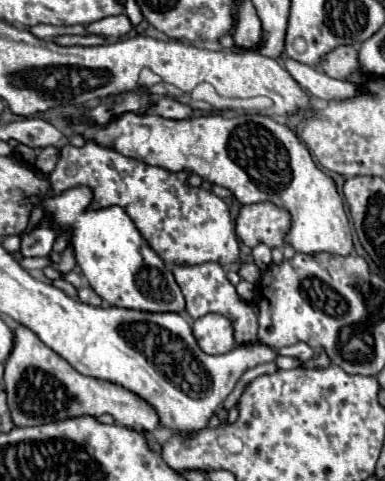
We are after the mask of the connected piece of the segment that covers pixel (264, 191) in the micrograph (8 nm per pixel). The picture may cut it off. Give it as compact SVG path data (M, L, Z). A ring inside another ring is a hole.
M125 114L105 128L73 128L85 138L93 138L101 146L113 146L117 152L145 164L171 172L197 174L205 182L227 188L241 204L275 202L283 206L291 214L291 230L287 232L285 244L291 244L299 254L329 252L349 256L353 252L351 226L333 180L313 164L303 142L287 126L277 124L269 116L167 120L157 114Z

